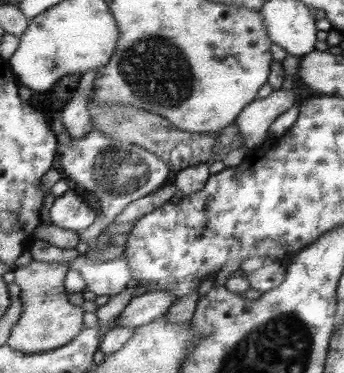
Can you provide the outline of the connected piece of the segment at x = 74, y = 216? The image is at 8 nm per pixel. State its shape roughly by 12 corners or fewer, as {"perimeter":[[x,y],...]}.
{"perimeter":[[71,190],[55,200],[50,219],[81,233],[97,212]]}

